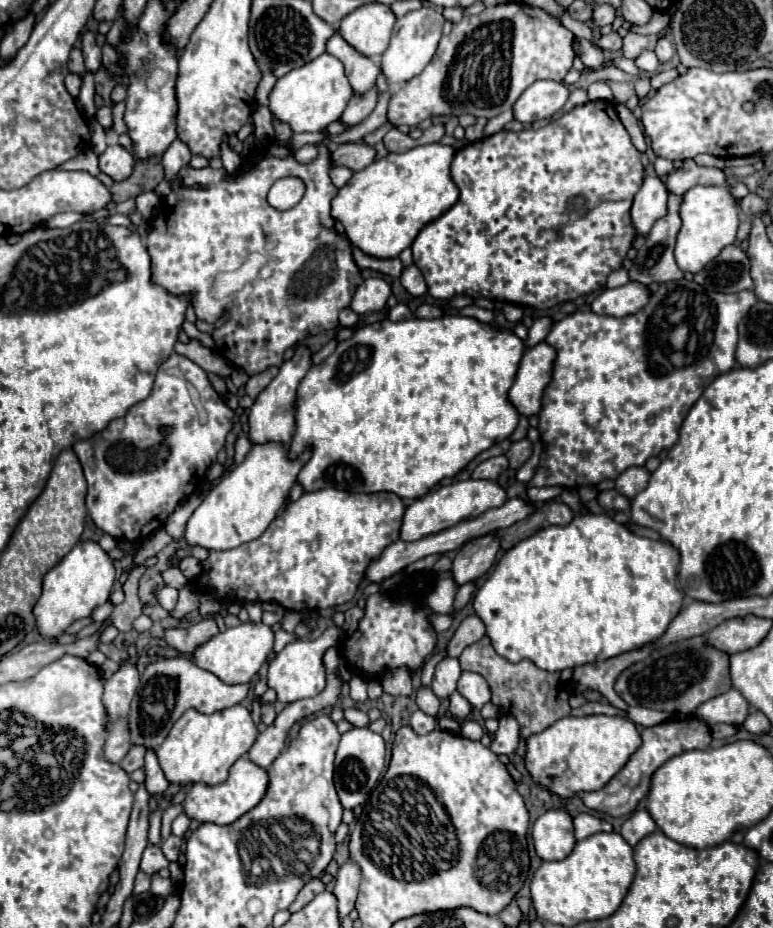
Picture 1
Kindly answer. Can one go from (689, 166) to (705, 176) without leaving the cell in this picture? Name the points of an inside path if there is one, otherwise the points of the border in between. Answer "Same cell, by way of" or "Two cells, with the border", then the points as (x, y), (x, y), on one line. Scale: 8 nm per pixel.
Same cell, by way of (699, 170)

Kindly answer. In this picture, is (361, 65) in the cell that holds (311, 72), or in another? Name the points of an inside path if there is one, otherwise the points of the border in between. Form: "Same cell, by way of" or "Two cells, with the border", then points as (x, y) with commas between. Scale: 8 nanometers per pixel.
Two cells, with the border (326, 52), (342, 61), (348, 81), (350, 81), (350, 85), (352, 85), (355, 93)

